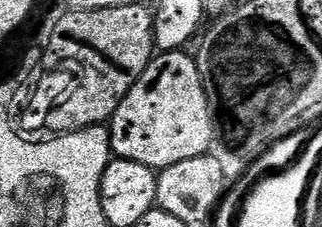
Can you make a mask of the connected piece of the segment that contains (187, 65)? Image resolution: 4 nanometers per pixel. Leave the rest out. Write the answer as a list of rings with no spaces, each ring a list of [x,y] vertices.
[[[181,49],[151,58],[148,68],[116,108],[108,129],[110,148],[117,157],[144,164],[155,172],[207,153],[214,134],[216,138],[216,116],[210,111],[197,61]]]

